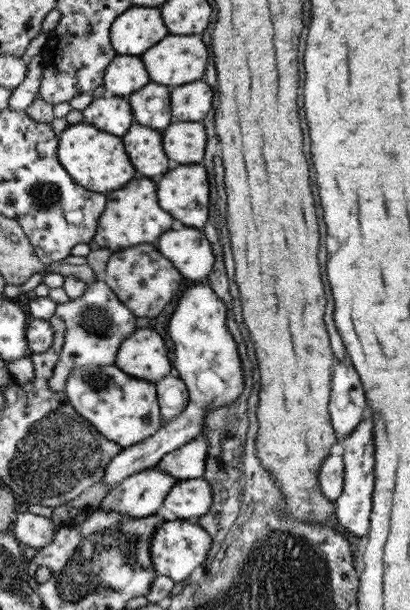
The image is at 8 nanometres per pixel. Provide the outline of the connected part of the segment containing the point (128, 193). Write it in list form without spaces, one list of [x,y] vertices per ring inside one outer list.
[[[135,178],[133,182],[129,182],[129,186],[109,192],[107,194],[109,210],[105,210],[105,218],[100,218],[96,236],[88,244],[90,250],[109,248],[114,253],[139,245],[139,242],[153,242],[163,232],[171,230],[173,218],[159,208],[155,192],[157,192],[157,186],[149,178],[141,178],[141,180]]]

